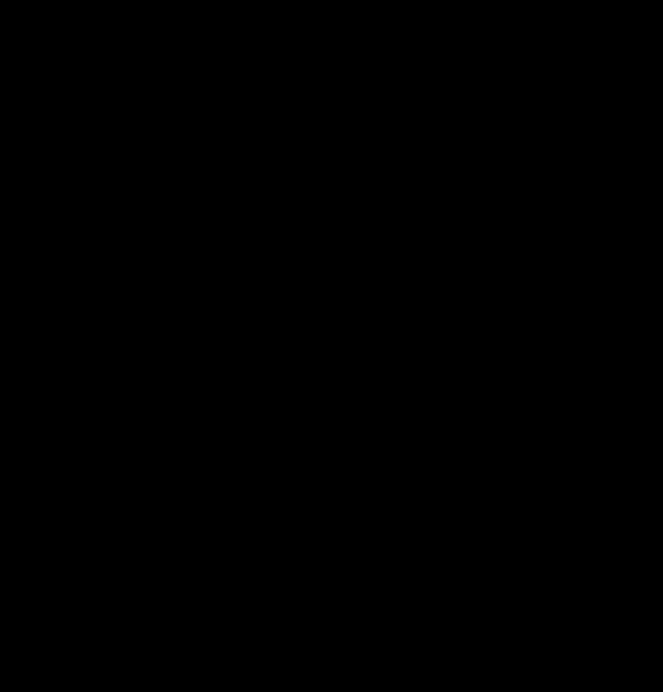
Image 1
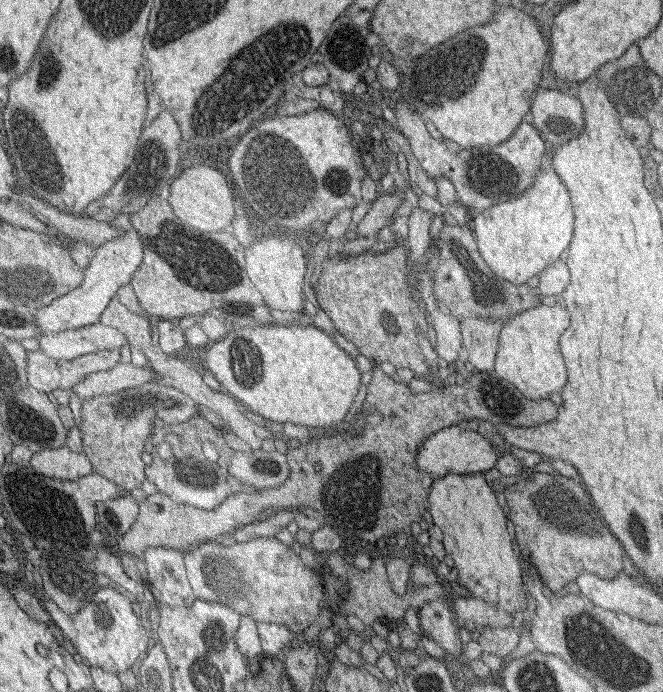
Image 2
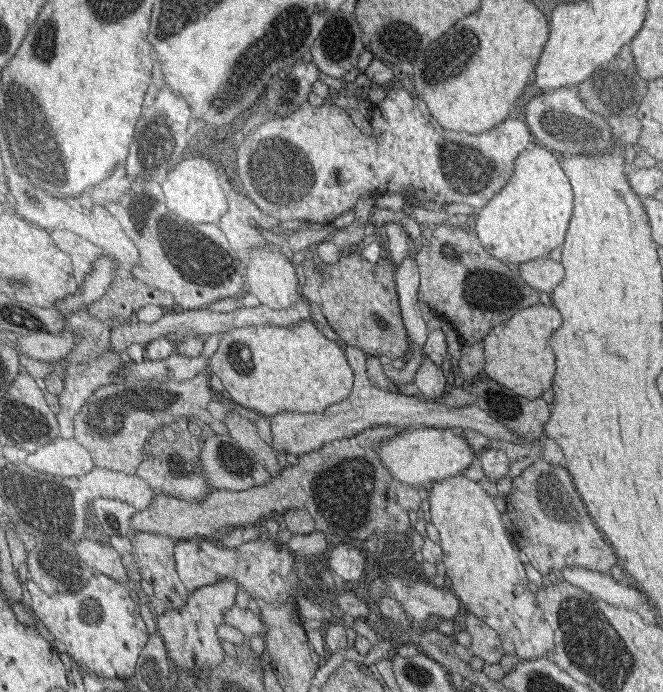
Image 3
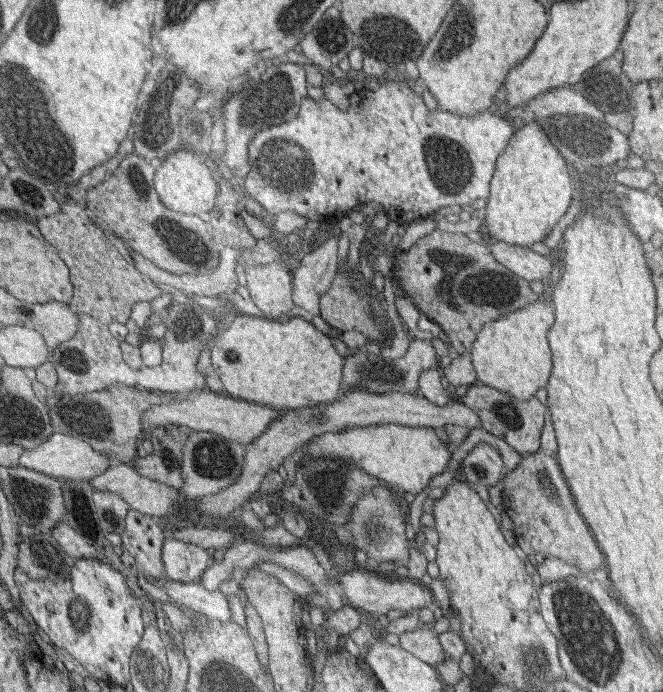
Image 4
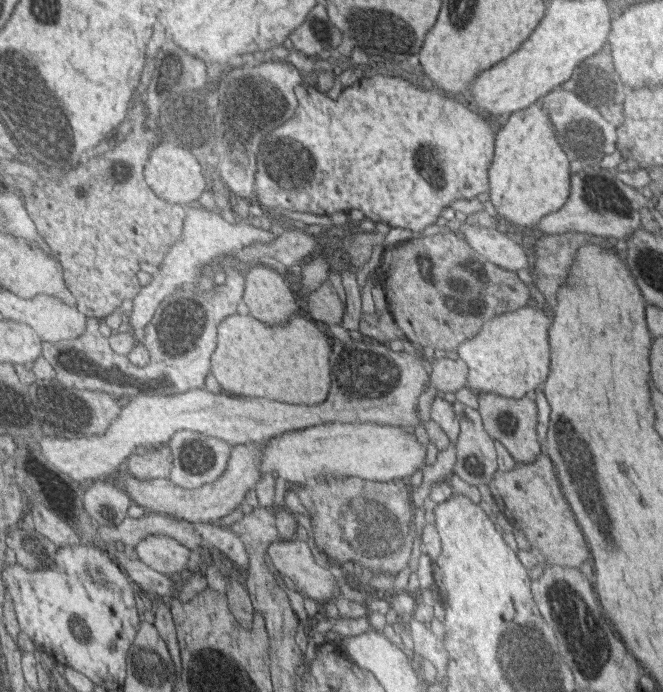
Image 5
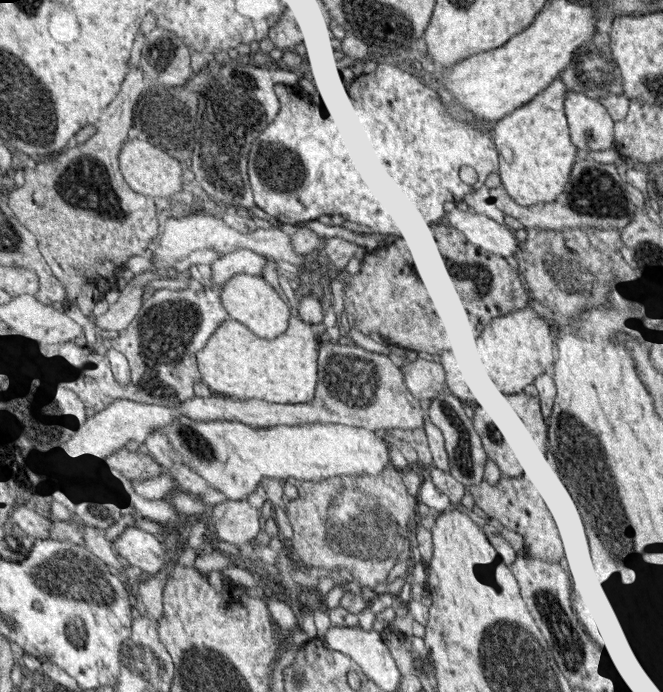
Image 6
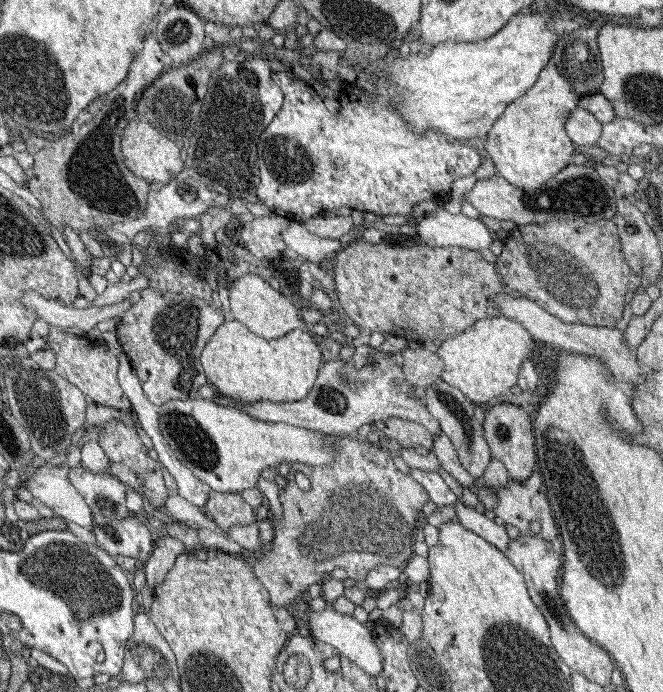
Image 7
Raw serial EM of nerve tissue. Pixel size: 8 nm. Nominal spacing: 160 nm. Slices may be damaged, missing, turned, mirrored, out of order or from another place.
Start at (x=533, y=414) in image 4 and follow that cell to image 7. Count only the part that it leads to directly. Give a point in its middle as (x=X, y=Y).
(x=508, y=429)

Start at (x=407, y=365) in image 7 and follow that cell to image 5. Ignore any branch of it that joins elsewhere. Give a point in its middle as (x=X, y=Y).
(x=448, y=376)

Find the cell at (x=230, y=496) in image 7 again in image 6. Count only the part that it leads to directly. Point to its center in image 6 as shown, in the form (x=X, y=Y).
(x=236, y=522)

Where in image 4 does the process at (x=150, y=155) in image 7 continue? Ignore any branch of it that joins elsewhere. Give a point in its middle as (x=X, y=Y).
(x=187, y=184)

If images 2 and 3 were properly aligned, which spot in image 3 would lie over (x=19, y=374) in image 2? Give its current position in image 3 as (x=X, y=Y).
(x=19, y=374)

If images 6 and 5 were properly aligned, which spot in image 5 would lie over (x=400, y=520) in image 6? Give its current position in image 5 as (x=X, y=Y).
(x=405, y=518)

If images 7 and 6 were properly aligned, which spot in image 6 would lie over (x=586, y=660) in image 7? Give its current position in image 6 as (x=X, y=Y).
(x=578, y=664)

